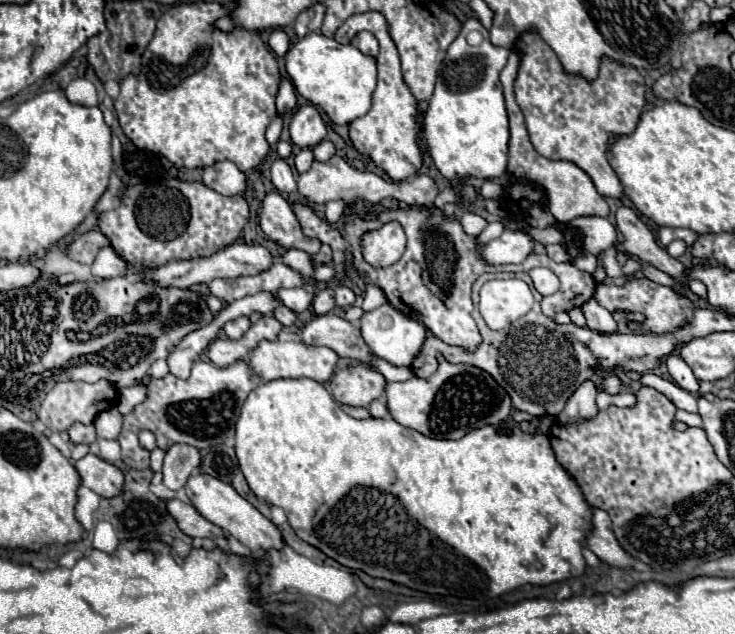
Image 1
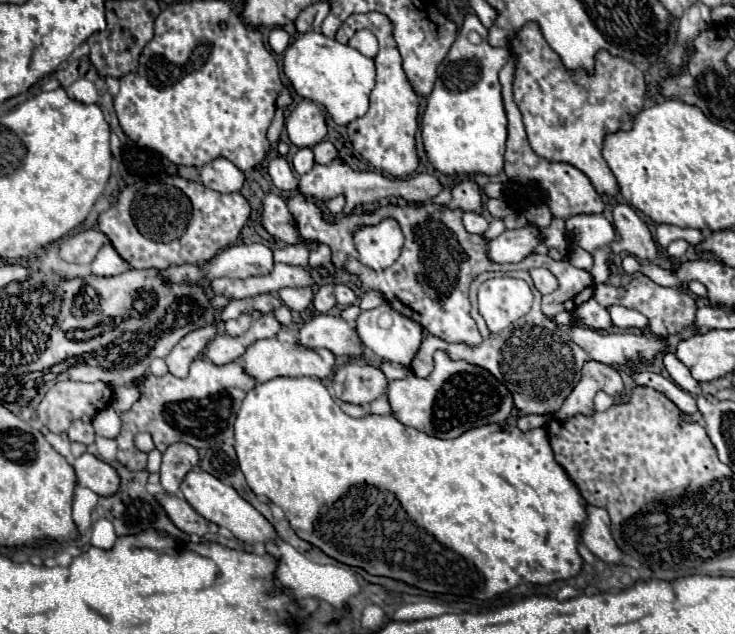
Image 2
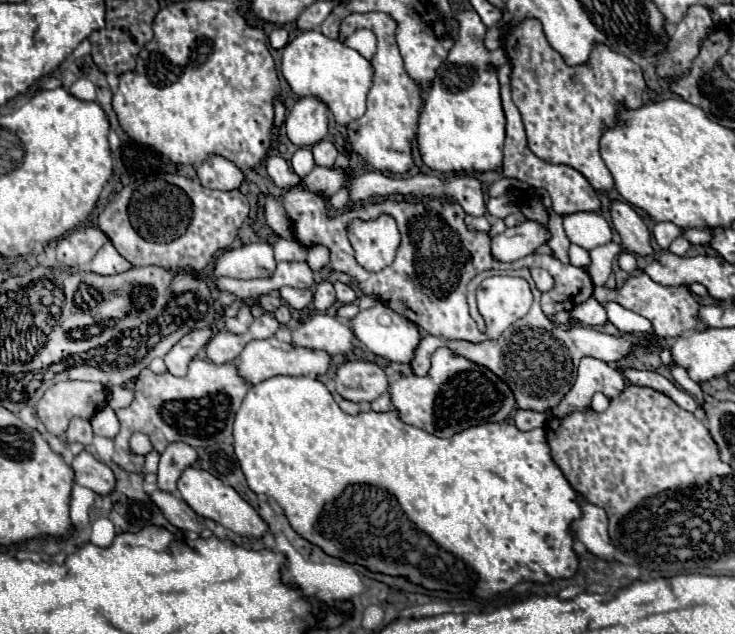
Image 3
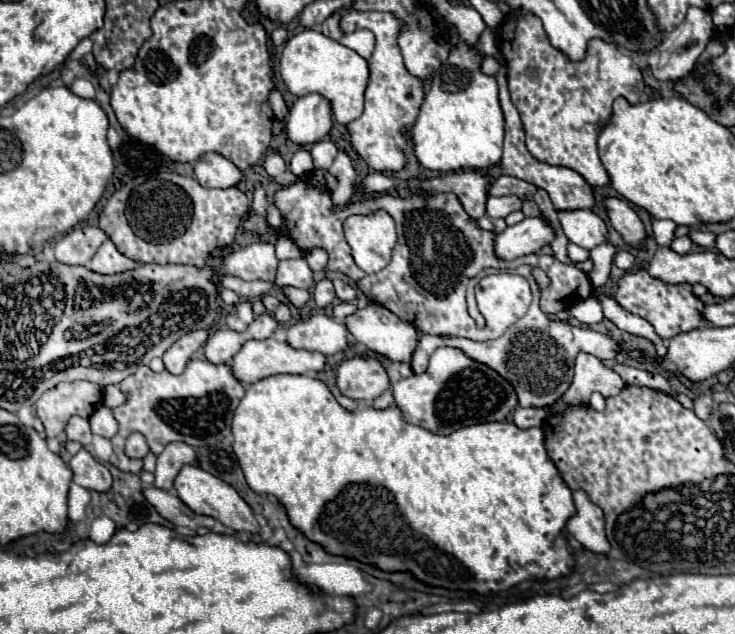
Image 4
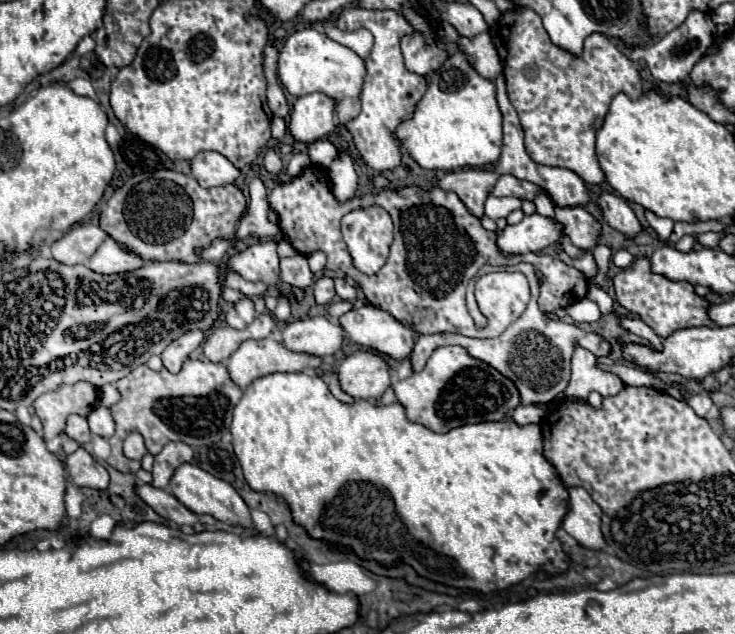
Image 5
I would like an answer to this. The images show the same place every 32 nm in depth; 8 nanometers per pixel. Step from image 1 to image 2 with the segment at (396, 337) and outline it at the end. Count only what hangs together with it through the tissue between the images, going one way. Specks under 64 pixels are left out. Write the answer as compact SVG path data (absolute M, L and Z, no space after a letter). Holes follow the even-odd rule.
M380 304L372 310L360 312L360 316L356 318L356 332L362 340L362 344L366 348L370 348L374 354L378 354L380 358L394 362L394 364L402 364L402 366L410 366L410 360L414 358L414 352L418 352L418 344L422 342L422 328L420 324L416 324L414 320L394 312L390 308L390 304Z

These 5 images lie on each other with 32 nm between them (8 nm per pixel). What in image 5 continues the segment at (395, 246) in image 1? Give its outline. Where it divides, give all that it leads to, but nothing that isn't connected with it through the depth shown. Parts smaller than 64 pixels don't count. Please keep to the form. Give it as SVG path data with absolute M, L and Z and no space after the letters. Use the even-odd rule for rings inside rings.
M380 206L356 208L342 216L340 228L342 228L342 236L344 236L344 242L348 246L354 266L367 275L378 272L386 262L386 256L392 244L392 220L388 212Z

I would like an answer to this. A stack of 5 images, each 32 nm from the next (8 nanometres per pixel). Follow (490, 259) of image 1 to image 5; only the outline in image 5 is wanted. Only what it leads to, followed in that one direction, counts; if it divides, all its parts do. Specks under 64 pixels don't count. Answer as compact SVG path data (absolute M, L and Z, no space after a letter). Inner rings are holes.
M530 214L514 226L508 224L498 234L498 246L502 254L514 256L524 252L540 252L542 248L556 244L560 238L564 238L564 226L558 220Z

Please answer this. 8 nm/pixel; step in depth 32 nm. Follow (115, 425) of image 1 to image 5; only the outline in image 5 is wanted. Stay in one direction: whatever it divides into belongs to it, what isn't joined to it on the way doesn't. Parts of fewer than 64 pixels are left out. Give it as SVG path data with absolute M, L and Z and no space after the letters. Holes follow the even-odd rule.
M102 406L94 408L88 412L86 418L88 418L88 426L92 434L102 436L102 438L110 438L114 434L114 420L108 408L102 408Z

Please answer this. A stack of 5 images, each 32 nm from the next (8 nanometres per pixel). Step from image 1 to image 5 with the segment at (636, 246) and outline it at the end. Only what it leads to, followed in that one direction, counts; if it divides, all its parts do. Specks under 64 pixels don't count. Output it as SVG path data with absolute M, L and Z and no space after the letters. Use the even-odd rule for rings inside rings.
M600 192L596 200L604 220L618 232L626 236L636 236L642 232L642 224L632 212L632 208L626 204L624 198L612 194L612 192Z

